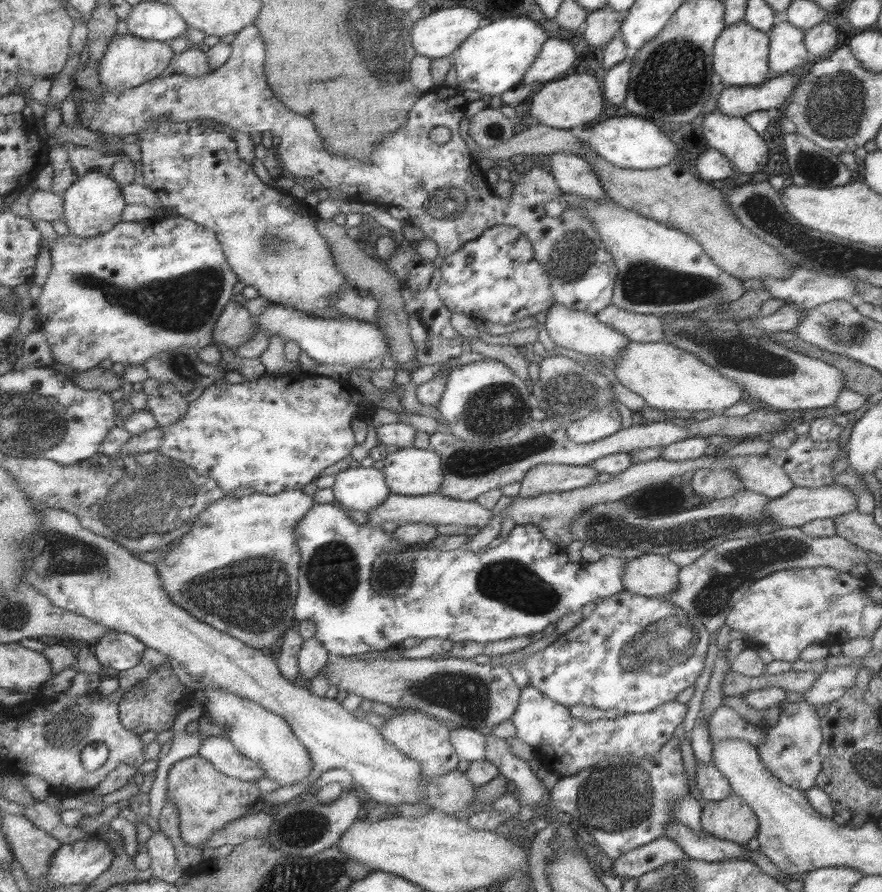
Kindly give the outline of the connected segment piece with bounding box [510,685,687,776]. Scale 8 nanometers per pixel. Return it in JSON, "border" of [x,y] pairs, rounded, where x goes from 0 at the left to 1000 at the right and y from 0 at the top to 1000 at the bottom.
{"border":[[[604,769],[590,774],[588,789],[578,807],[591,832],[611,842],[625,839],[628,860],[635,870],[652,869],[681,854],[687,848],[717,845],[722,850],[740,848],[761,826],[768,812],[779,800],[779,789],[756,787],[730,800],[702,800],[696,806],[656,808],[646,803],[645,794],[625,786]]]}

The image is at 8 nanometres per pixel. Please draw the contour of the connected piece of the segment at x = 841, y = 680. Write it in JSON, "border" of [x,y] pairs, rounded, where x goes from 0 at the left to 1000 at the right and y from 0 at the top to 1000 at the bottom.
{"border":[[[947,748],[933,752],[920,766],[920,771],[910,776],[910,786],[920,793],[941,789],[956,780],[958,774],[969,766],[969,759],[976,748]]]}

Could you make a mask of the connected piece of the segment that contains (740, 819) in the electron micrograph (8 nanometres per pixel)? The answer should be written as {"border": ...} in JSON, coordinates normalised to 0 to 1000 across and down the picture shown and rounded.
{"border":[[[829,888],[820,897],[798,898],[795,902],[794,925],[802,935],[838,947],[857,936],[857,915],[834,890]]]}

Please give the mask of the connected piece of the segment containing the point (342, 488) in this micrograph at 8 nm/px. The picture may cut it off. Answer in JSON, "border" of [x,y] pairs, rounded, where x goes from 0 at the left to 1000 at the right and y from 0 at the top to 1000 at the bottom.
{"border":[[[408,521],[382,529],[375,549],[379,559],[389,567],[409,574],[425,570],[443,553],[432,526]]]}

